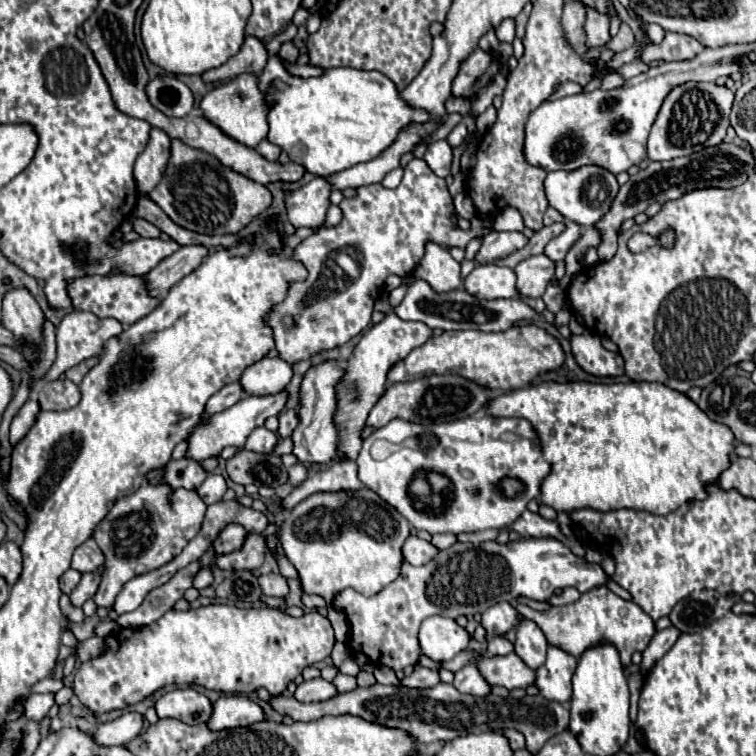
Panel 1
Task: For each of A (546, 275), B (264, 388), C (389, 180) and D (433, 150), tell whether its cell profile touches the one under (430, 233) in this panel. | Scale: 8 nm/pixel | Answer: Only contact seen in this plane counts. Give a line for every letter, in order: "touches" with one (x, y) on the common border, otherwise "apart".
A: apart
B: touches (285, 361)
C: touches (397, 185)
D: touches (431, 169)

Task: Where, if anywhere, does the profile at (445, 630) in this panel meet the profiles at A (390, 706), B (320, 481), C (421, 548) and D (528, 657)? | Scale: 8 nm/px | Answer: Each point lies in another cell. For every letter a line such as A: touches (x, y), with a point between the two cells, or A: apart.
A: apart
B: apart
C: apart
D: apart

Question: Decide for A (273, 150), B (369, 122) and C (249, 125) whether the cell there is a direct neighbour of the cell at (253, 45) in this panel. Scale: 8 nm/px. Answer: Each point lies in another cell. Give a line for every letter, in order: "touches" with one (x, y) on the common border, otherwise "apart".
A: apart
B: touches (264, 66)
C: touches (239, 75)

